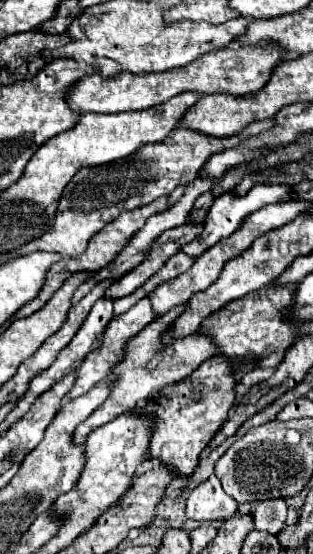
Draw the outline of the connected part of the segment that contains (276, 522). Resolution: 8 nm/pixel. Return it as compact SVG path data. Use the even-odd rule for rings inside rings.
M274 498L274 500L260 500L254 510L254 522L258 530L266 530L270 534L276 534L284 522L286 522L286 502L284 498Z

